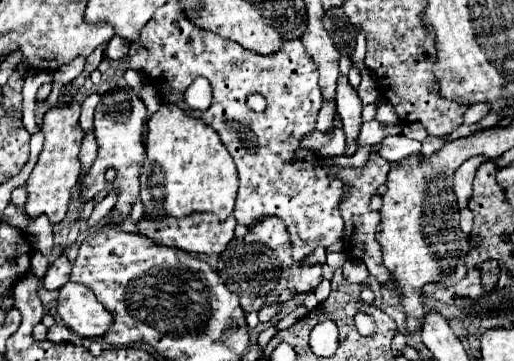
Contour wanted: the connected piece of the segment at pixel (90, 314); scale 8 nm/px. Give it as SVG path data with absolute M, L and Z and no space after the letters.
M71 281L59 291L57 313L67 327L87 339L101 337L113 323L113 315L97 301L91 289Z

